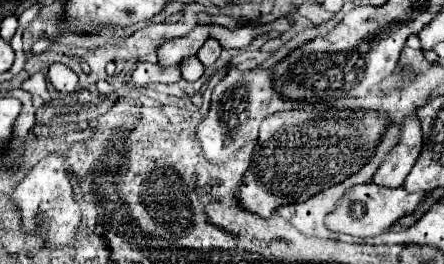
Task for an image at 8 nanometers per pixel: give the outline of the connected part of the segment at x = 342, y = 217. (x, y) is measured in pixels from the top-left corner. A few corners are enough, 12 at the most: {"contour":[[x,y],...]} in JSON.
{"contour":[[355,185],[325,217],[335,233],[375,237],[423,193]]}

